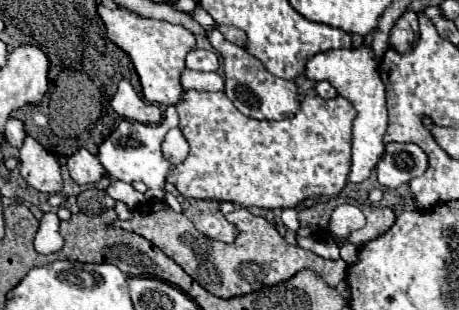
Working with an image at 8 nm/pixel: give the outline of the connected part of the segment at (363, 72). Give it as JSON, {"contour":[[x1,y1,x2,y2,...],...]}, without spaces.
{"contour":[[358,46,352,50,330,50,312,56,306,60,304,76,308,80,330,82,340,96,350,100,358,112,354,120,354,138,352,138,352,170,348,174,348,180,352,184,360,184,370,178,370,172,374,170,376,162,384,154,384,132,386,132,386,102,384,102,384,84,378,76,378,64,372,58,372,48]]}

